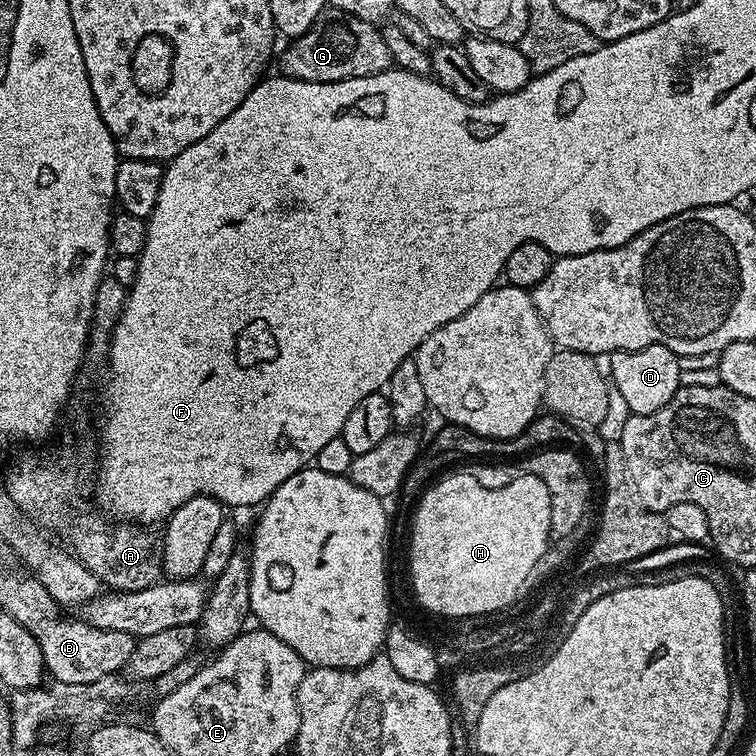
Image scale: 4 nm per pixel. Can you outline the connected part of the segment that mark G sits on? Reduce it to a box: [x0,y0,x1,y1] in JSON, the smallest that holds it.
[279,10,393,82]

